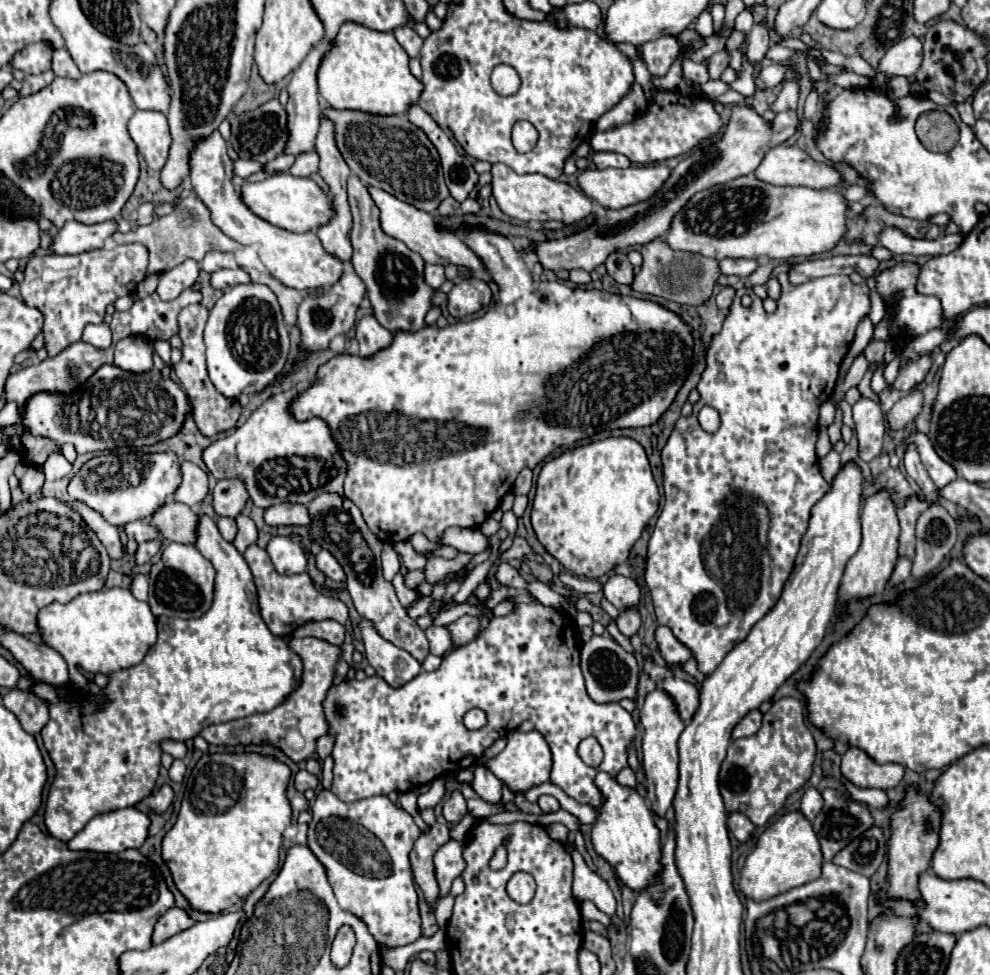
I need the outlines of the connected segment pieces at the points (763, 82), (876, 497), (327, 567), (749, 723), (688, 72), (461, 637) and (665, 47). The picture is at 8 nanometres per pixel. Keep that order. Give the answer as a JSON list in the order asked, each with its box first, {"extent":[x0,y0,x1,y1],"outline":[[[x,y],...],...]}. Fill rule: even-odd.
[{"extent":[756,64,788,88],"outline":[[[784,64],[764,66],[764,68],[760,68],[760,74],[756,76],[756,84],[762,86],[762,88],[772,88],[772,86],[782,82],[786,70],[788,70],[788,66],[784,66]]]},{"extent":[840,490,900,600],"outline":[[[878,490],[868,496],[862,508],[862,544],[846,564],[846,572],[840,586],[840,600],[850,600],[854,596],[864,598],[884,590],[898,560],[898,534],[900,524],[896,516],[896,502],[890,498],[890,492]]]},{"extent":[316,550,346,582],"outline":[[[320,550],[320,554],[316,554],[316,566],[332,580],[336,582],[344,582],[346,574],[342,570],[342,566],[338,564],[338,560],[328,552],[328,550]]]},{"extent":[732,710,762,740],"outline":[[[758,710],[748,712],[748,714],[736,724],[736,728],[734,728],[734,732],[732,732],[732,740],[748,738],[748,736],[756,734],[756,730],[760,728],[760,724],[762,724],[762,714],[760,714]]]},{"extent":[682,58,710,84],"outline":[[[686,58],[684,64],[682,64],[682,68],[684,68],[684,76],[686,76],[690,82],[704,84],[704,82],[710,80],[710,78],[708,78],[708,70],[706,70],[704,64],[698,64],[698,62],[692,62],[690,58]]]},{"extent":[448,616,480,646],"outline":[[[462,616],[458,618],[454,624],[448,626],[452,640],[456,646],[462,646],[464,642],[470,642],[472,638],[476,638],[478,630],[480,630],[480,618],[474,616]]]},{"extent":[640,36,680,76],"outline":[[[662,36],[658,40],[652,40],[652,42],[646,42],[644,46],[640,46],[644,64],[648,66],[648,70],[654,76],[664,76],[668,72],[678,50],[680,50],[678,38],[674,38],[674,36]]]}]

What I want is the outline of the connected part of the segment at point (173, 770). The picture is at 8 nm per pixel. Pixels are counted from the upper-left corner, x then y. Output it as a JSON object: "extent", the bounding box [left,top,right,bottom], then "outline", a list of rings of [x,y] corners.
{"extent":[168,760,187,782],"outline":[[[174,760],[172,766],[168,768],[168,774],[170,774],[170,780],[174,782],[182,782],[187,771],[187,767],[182,760]]]}

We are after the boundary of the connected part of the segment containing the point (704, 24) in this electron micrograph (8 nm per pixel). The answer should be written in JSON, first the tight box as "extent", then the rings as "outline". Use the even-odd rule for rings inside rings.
{"extent":[698,10,714,38],"outline":[[[704,10],[700,16],[698,16],[698,34],[704,38],[704,36],[712,36],[714,34],[714,24],[712,24],[712,16],[708,10]]]}

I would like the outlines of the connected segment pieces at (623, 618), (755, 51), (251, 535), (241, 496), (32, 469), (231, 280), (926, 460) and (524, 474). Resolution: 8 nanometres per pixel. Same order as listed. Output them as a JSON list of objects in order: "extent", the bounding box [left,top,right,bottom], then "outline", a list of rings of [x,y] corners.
[{"extent":[616,608,640,636],"outline":[[[626,608],[626,610],[622,610],[622,612],[618,614],[618,618],[616,618],[616,624],[618,624],[618,630],[620,630],[622,634],[626,634],[626,636],[636,634],[638,628],[640,628],[640,614],[638,614],[638,610],[636,610],[636,608]]]},{"extent":[746,24,770,66],"outline":[[[756,24],[750,32],[750,40],[748,40],[748,50],[746,50],[746,60],[754,66],[760,66],[760,62],[764,60],[766,52],[770,48],[770,38],[768,38],[768,30],[764,24]]]},{"extent":[234,514,258,554],"outline":[[[242,514],[236,518],[236,522],[238,522],[238,534],[236,534],[234,546],[240,554],[244,554],[244,550],[258,540],[258,528],[248,516],[242,516]]]},{"extent":[214,478,250,518],"outline":[[[224,478],[218,480],[214,486],[214,510],[218,516],[236,518],[246,502],[250,500],[250,494],[246,490],[246,484],[238,478]]]},{"extent":[20,466,44,496],"outline":[[[28,466],[26,476],[20,480],[20,488],[22,488],[28,496],[32,496],[32,494],[36,494],[36,492],[40,490],[42,484],[44,484],[44,474],[42,474],[42,470],[36,470],[36,466]]]},{"extent":[210,268,250,290],"outline":[[[224,268],[224,270],[218,270],[218,272],[210,274],[210,284],[216,290],[226,290],[228,286],[248,284],[248,282],[250,282],[250,278],[242,268],[236,268],[236,270],[226,270]]]},{"extent":[904,432,958,488],"outline":[[[912,432],[904,446],[908,446],[908,442],[916,442],[916,448],[920,452],[920,460],[922,460],[926,472],[930,474],[930,478],[934,480],[934,484],[938,488],[944,488],[946,484],[950,484],[952,480],[958,478],[956,470],[936,454],[936,450],[934,450],[932,442],[928,440],[928,436],[924,436],[920,432]]]},{"extent":[512,468,532,494],"outline":[[[524,468],[524,470],[518,474],[512,492],[514,492],[514,494],[528,494],[530,486],[532,486],[532,470],[530,470],[530,468]]]}]

